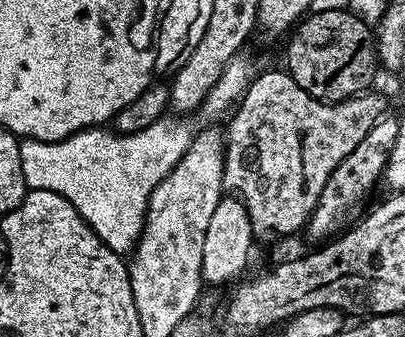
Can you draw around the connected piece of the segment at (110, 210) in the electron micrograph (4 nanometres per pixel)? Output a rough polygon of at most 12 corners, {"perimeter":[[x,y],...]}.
{"perimeter":[[190,120],[19,142],[28,190],[57,191],[114,253],[191,146]]}

